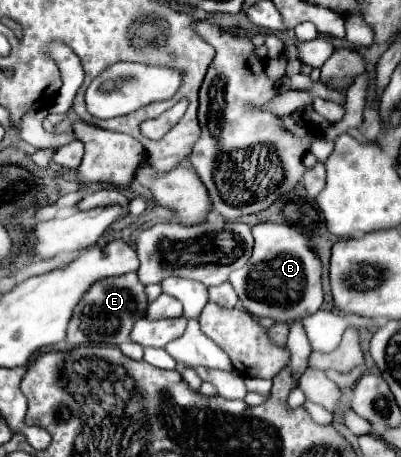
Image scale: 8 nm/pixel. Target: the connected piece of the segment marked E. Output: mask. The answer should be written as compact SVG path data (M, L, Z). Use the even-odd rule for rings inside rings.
M123 274L107 280L97 280L85 294L83 300L75 306L75 312L71 316L71 324L67 326L65 340L69 344L83 344L83 342L95 342L95 344L121 344L129 340L129 332L133 328L133 322L137 318L145 316L147 298L143 292L143 284L137 280L137 274Z

